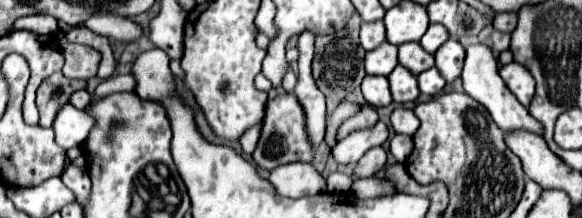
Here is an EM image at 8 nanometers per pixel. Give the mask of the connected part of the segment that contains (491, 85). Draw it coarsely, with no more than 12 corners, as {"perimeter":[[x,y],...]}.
{"perimeter":[[485,44],[465,46],[463,90],[503,132],[541,124],[509,92]]}

